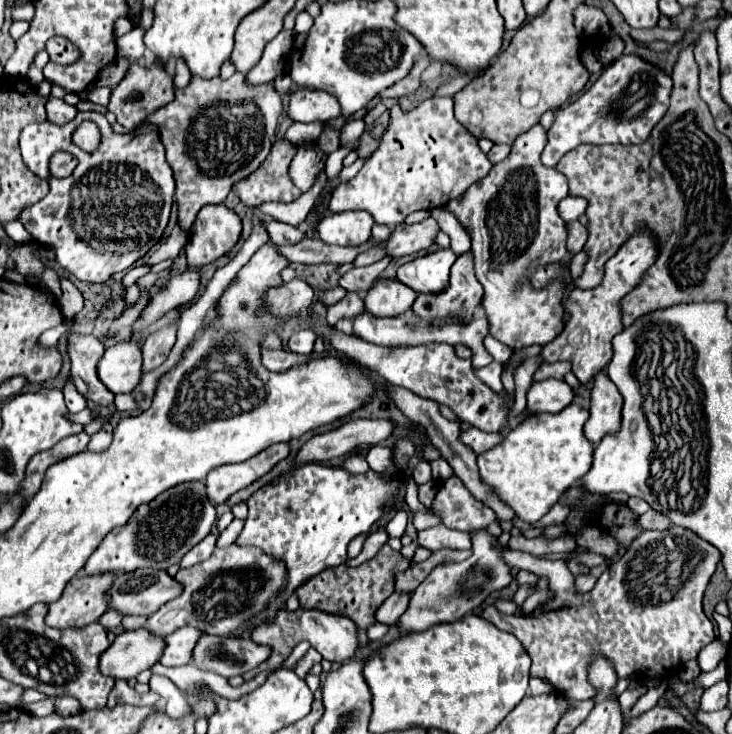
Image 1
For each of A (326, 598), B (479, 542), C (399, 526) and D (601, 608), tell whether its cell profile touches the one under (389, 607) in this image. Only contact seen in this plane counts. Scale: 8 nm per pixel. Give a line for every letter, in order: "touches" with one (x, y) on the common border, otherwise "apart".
A: touches (379, 607)
B: touches (404, 609)
C: apart
D: apart

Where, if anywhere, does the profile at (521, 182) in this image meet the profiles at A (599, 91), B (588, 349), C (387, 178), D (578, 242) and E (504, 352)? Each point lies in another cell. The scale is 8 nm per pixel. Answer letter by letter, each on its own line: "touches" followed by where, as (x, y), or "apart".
A: touches (542, 151)
B: touches (555, 336)
C: touches (469, 187)
D: touches (566, 241)
E: touches (500, 342)

